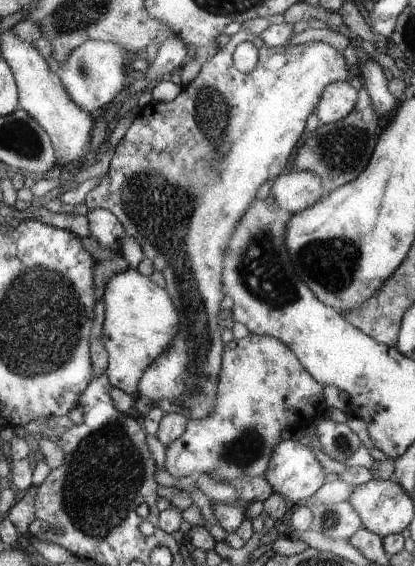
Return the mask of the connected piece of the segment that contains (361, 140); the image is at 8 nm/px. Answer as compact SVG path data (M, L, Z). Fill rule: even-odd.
M365 87L360 88L358 94L360 100L353 112L338 122L321 124L312 134L306 134L302 146L298 148L298 154L295 154L292 160L290 170L312 172L314 176L320 178L327 193L360 177L365 172L370 157L373 156L374 144L376 144L374 136L378 130L377 110Z

